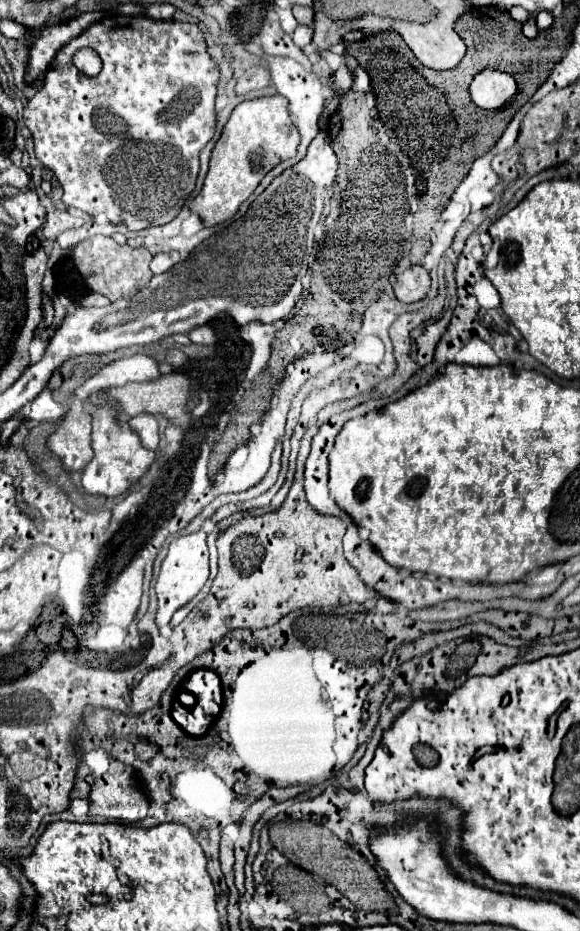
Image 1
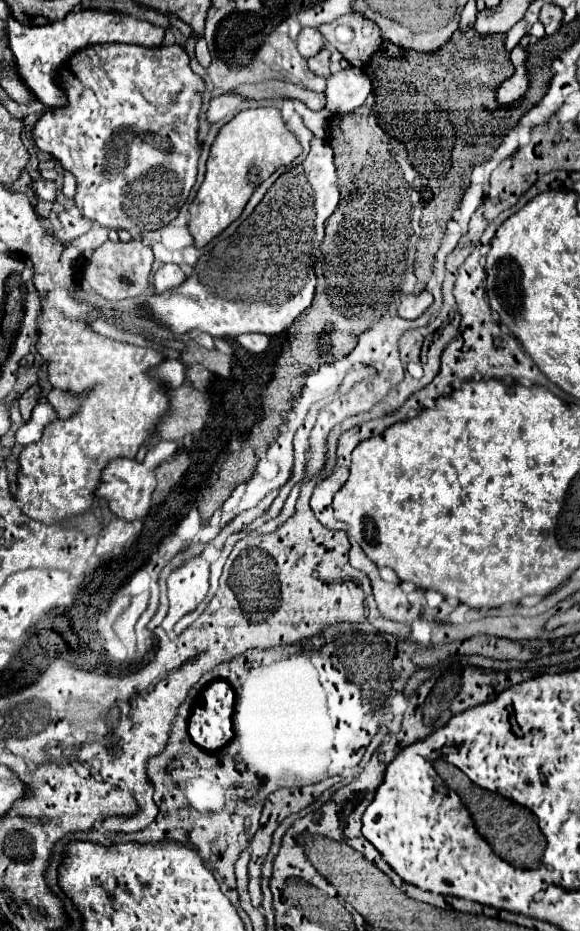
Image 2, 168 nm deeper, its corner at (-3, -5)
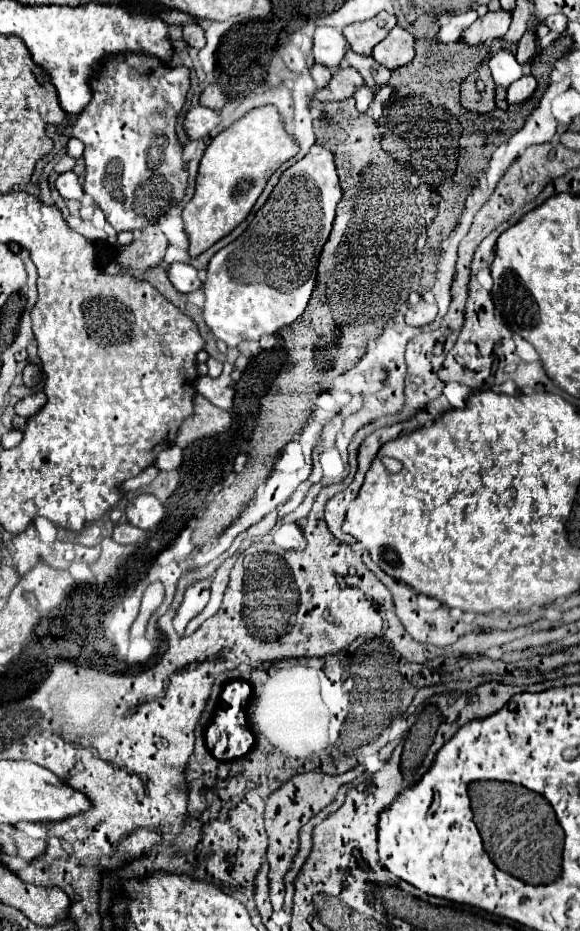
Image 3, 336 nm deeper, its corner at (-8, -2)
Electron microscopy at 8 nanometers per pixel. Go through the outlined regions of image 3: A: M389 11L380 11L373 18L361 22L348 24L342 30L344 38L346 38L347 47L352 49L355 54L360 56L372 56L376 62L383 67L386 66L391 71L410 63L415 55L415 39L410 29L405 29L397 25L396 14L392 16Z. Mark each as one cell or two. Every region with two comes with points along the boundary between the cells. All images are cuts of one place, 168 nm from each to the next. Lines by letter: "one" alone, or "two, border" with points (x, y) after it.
A: two, border (396, 24), (373, 48), (371, 51), (372, 55)

